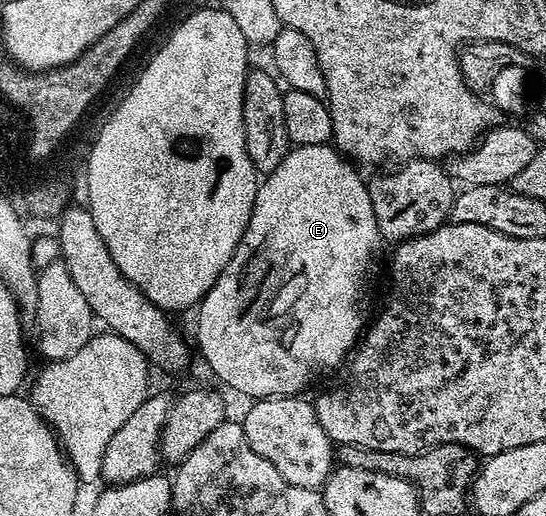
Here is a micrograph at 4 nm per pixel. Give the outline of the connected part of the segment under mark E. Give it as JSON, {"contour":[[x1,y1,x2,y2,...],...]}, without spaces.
{"contour":[[333,144,295,145,286,158,276,167,276,171,265,174,258,186,256,203,248,219,248,227,242,236,242,242,236,247,232,259,220,271,216,283,202,297,196,306,198,312,198,349,206,360,206,365,227,385,249,399,264,397,296,397,313,377,326,373,343,364,353,353,367,324,368,317,362,314,362,300,366,297,366,276,370,273,370,264,378,253,378,245,383,244,380,231,376,227,376,211,372,211,372,199,367,182,357,173,359,170]]}

